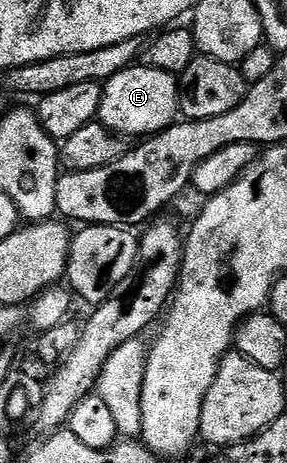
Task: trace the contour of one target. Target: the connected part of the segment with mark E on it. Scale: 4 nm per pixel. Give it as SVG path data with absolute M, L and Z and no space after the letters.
M133 66L103 81L102 87L104 93L100 99L99 123L122 136L147 138L177 123L180 86L177 77L171 72L147 66Z

